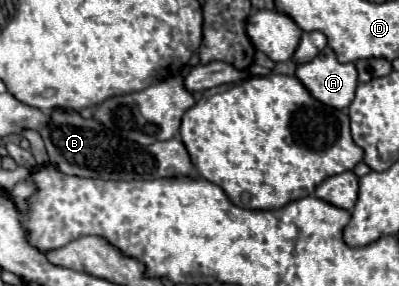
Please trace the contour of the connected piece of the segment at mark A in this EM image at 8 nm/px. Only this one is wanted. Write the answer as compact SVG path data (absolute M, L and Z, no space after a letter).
M325 47L313 61L297 65L297 79L333 109L347 109L357 89L357 69L353 63L339 63L333 49Z

